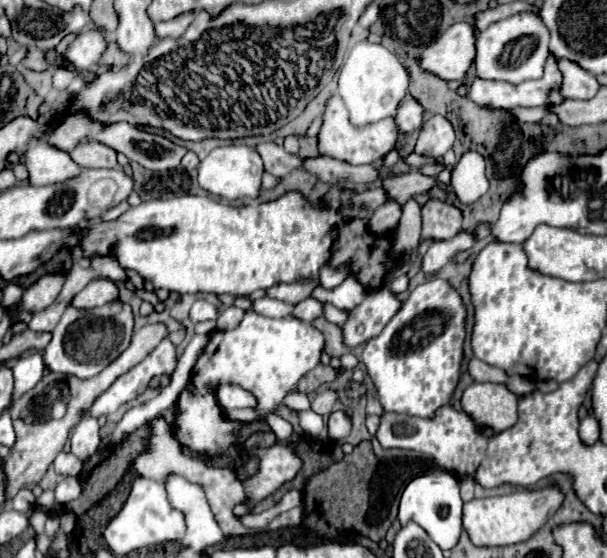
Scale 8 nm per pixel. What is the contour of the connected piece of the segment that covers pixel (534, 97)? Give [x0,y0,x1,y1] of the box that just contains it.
[470,55,562,109]

